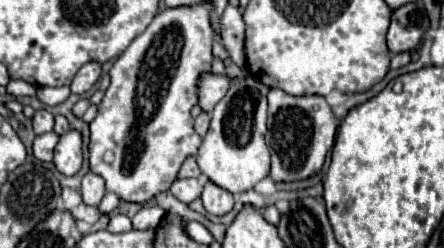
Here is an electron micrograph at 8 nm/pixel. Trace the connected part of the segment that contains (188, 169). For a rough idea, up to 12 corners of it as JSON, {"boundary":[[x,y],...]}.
{"boundary":[[195,156],[183,162],[179,178],[199,176]]}

